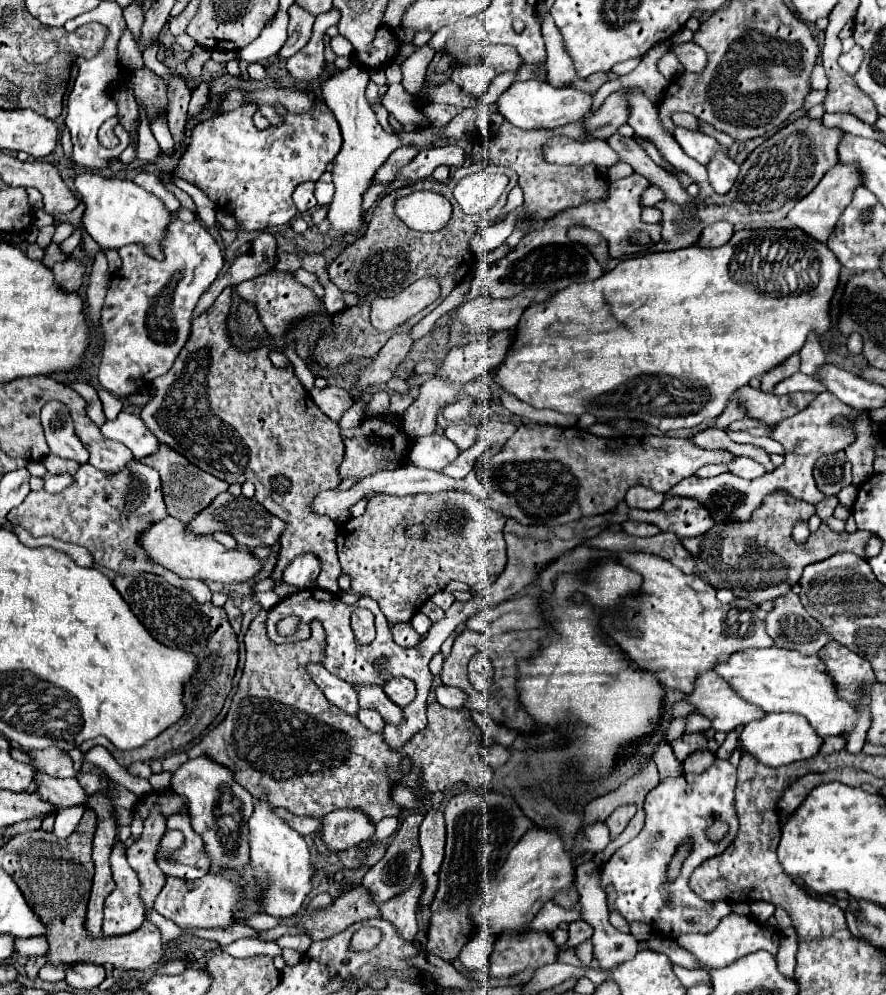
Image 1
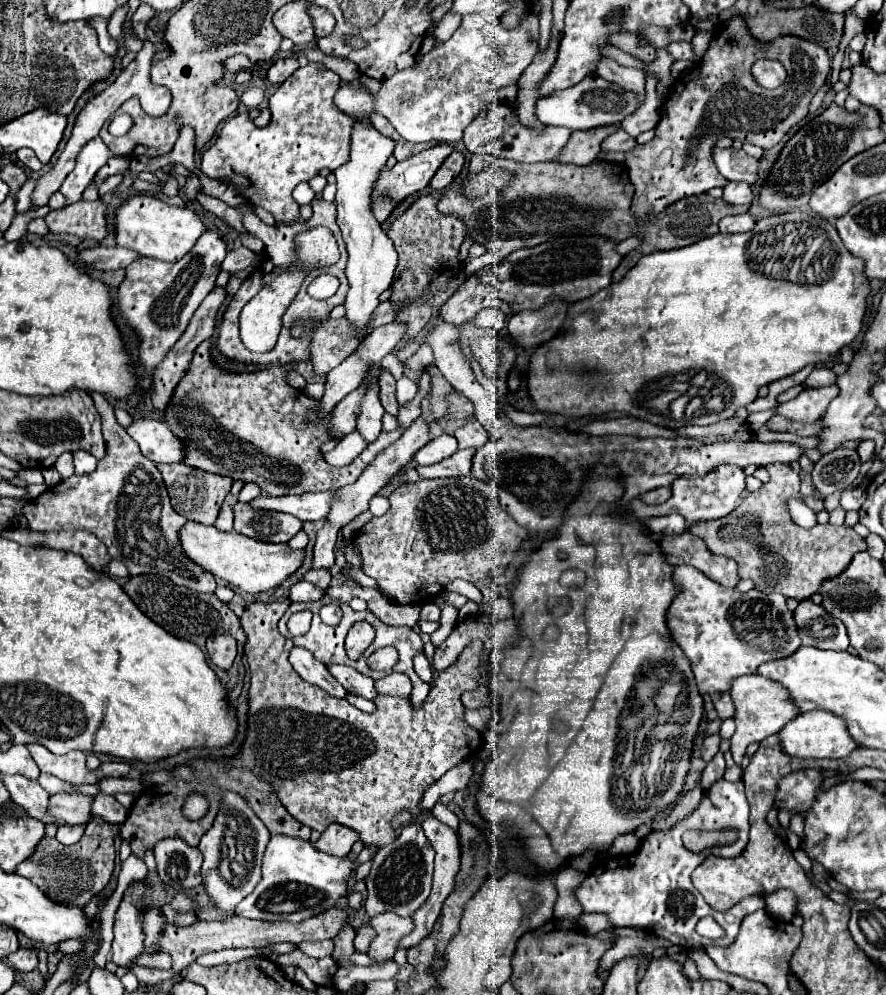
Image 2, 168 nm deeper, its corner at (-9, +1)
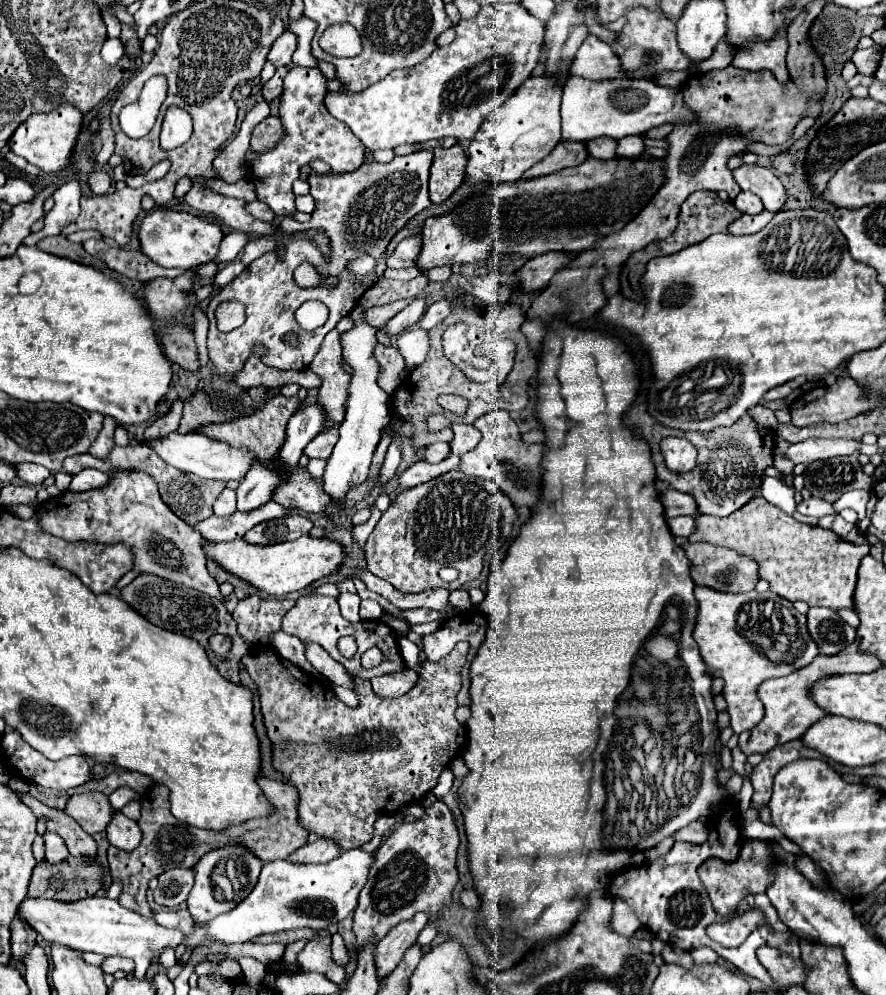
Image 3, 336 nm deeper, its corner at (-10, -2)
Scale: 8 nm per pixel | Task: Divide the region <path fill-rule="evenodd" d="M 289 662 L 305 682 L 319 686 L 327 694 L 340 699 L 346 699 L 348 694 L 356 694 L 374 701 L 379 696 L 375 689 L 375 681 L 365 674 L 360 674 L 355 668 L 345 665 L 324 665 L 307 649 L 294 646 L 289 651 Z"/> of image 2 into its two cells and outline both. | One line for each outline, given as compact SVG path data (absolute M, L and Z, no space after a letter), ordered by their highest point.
M294 646L289 651L288 660L295 669L295 673L299 674L300 678L303 678L305 682L319 686L319 688L335 698L347 698L347 690L340 686L340 682L329 672L328 667L315 659L315 656L309 650Z
M332 664L328 666L328 670L340 682L340 686L347 690L348 694L356 694L356 696L372 701L379 696L379 692L375 689L376 680L360 674L355 668Z

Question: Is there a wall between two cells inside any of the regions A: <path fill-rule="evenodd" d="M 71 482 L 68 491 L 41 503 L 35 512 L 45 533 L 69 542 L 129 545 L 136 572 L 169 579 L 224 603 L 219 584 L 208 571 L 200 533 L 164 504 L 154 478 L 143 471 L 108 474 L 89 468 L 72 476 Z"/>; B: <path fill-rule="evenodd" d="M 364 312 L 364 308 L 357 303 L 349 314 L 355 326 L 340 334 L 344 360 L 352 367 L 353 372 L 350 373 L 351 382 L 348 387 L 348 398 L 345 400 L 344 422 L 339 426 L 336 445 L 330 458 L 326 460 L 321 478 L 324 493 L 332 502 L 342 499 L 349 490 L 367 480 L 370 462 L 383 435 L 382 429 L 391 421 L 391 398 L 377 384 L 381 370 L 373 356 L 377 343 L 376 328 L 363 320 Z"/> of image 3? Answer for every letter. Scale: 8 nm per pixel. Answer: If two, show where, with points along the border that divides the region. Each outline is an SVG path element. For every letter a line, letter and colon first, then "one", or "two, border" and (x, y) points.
A: two, border (110, 474), (109, 482), (99, 488), (92, 488), (81, 492), (68, 490)
B: one

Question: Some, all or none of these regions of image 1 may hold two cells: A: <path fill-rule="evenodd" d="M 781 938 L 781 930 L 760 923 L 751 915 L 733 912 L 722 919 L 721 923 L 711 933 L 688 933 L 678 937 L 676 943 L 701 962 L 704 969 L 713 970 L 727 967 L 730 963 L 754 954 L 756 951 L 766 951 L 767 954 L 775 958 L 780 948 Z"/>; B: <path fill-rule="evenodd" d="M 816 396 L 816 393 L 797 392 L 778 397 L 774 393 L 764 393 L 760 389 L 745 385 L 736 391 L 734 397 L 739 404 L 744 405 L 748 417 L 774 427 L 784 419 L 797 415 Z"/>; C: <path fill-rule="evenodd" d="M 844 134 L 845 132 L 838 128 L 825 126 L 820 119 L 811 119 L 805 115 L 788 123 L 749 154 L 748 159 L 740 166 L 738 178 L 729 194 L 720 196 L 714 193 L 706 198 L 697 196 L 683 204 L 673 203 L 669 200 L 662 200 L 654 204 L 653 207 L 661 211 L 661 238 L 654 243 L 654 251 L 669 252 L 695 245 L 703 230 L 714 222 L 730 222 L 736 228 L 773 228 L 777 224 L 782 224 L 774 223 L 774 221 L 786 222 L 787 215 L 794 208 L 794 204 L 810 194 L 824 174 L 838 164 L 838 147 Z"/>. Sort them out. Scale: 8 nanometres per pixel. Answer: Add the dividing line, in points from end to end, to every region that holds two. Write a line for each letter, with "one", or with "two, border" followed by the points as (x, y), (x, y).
A: one
B: one
C: one

